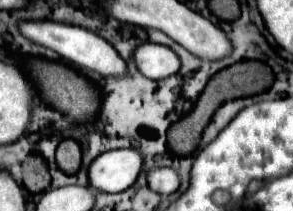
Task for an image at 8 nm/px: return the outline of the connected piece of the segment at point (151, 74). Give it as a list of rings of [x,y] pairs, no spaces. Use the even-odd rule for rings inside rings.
[[[153,42],[141,44],[135,50],[133,60],[139,72],[151,80],[163,80],[171,74],[177,74],[181,68],[179,56],[171,48],[163,44],[153,44]]]

